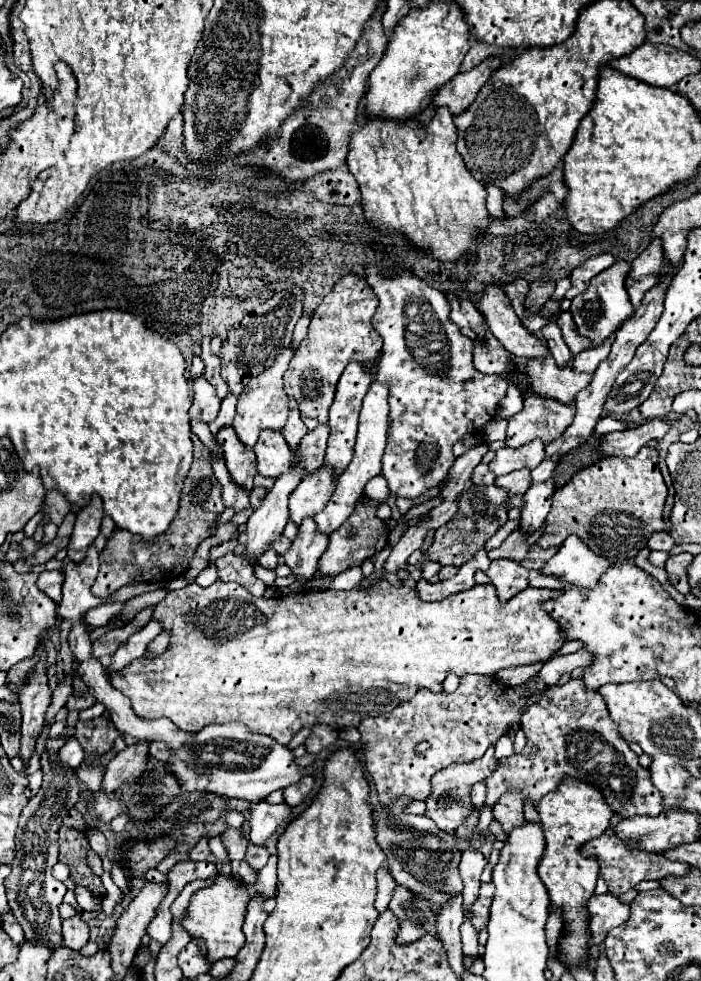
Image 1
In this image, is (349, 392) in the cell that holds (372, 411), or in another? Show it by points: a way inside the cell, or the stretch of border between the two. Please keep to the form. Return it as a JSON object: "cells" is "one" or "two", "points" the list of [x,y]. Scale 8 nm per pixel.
{"cells":"two","points":[[336,480],[345,472],[345,469],[347,469],[352,461],[362,402],[374,380]]}

